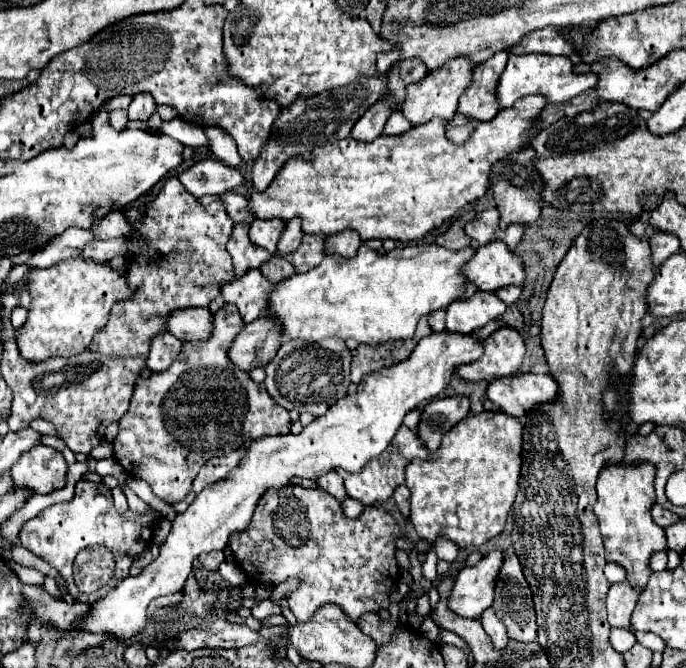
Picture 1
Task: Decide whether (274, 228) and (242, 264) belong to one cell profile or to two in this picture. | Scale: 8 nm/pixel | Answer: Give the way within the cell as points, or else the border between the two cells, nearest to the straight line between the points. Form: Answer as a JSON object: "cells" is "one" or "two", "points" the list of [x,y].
{"cells":"two","points":[[249,225],[249,237],[252,241],[252,244],[259,246],[261,249],[267,250],[271,255]]}

